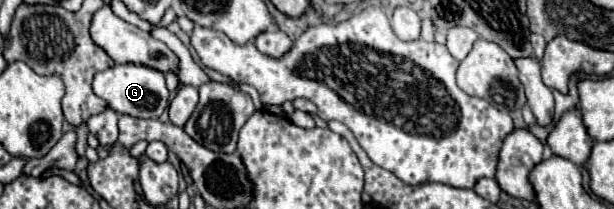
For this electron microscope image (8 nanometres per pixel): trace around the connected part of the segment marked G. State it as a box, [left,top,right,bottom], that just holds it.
[93,63,169,117]

